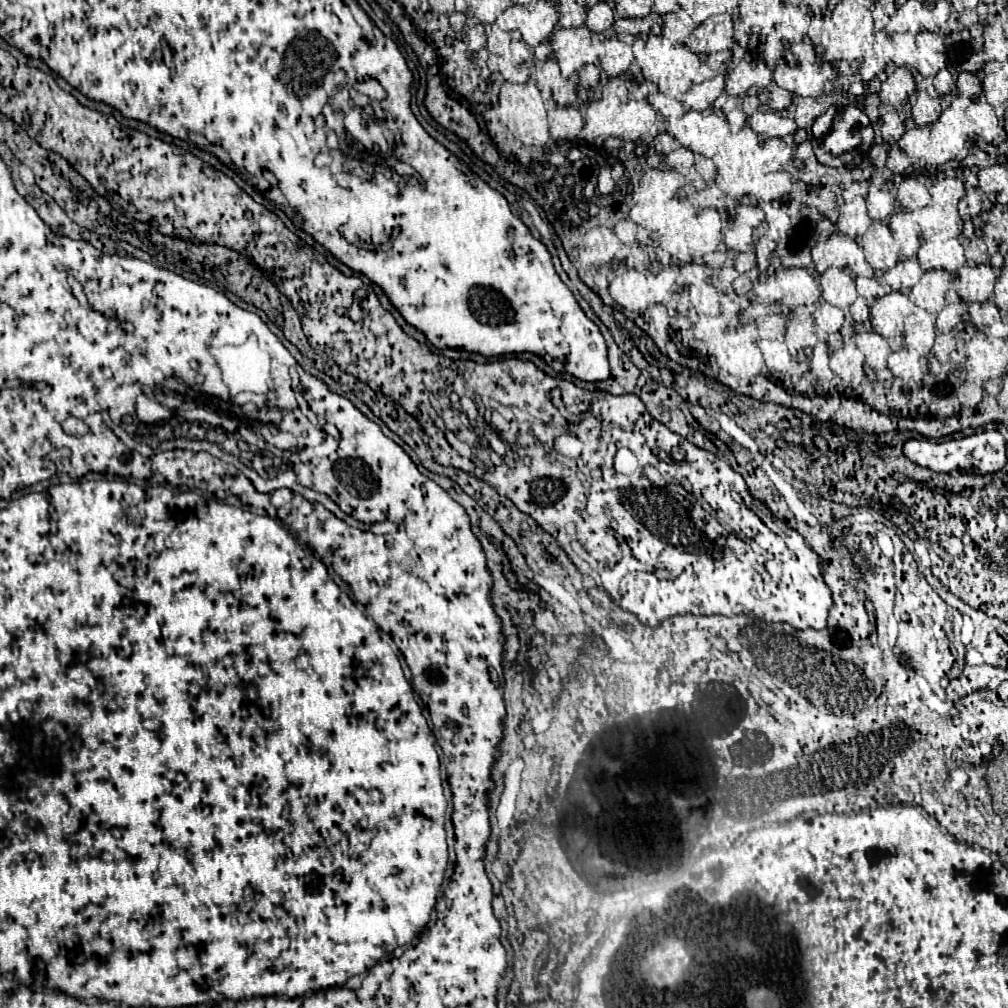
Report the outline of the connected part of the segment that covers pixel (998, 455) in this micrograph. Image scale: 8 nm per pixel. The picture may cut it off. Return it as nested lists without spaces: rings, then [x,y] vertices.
[[[998,430],[978,432],[966,438],[948,442],[928,442],[928,440],[908,440],[904,444],[904,454],[918,466],[930,468],[934,472],[970,472],[970,474],[994,474],[1006,464],[1006,440]]]

